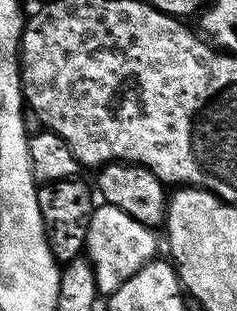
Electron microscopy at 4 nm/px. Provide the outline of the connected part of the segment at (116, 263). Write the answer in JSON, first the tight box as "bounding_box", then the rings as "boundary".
{"bounding_box":[85,203,161,293],"boundary":[[[100,203],[96,207],[89,222],[85,255],[95,271],[95,281],[100,293],[117,291],[124,282],[133,278],[133,274],[137,274],[137,270],[156,259],[158,252],[155,251],[161,248],[161,240],[155,235],[156,229],[146,228],[144,224],[137,222],[137,218],[129,218],[129,214],[125,214],[125,210],[117,210],[117,206]]]}

